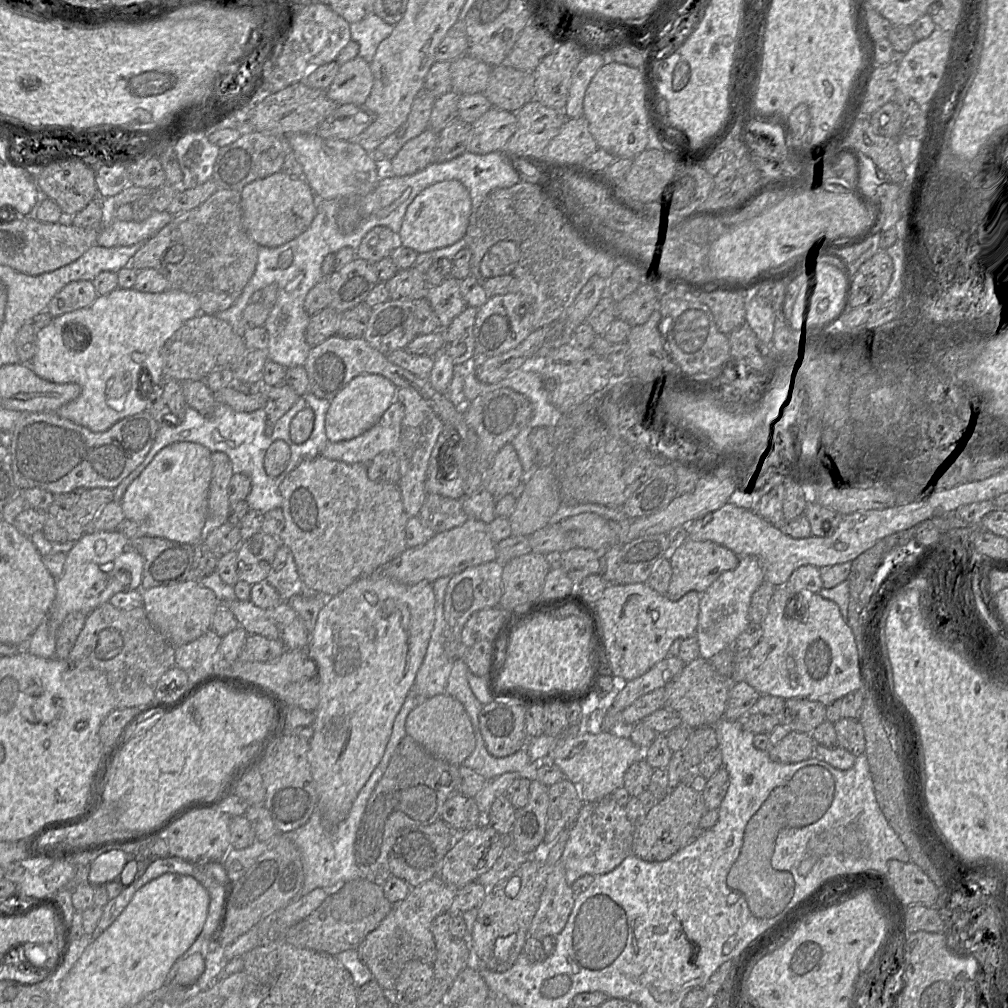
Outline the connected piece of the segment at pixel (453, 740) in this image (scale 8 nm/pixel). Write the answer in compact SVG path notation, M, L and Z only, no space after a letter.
M447 693L422 699L408 714L405 721L406 735L411 736L435 757L450 764L463 765L476 746L471 719L463 704Z

